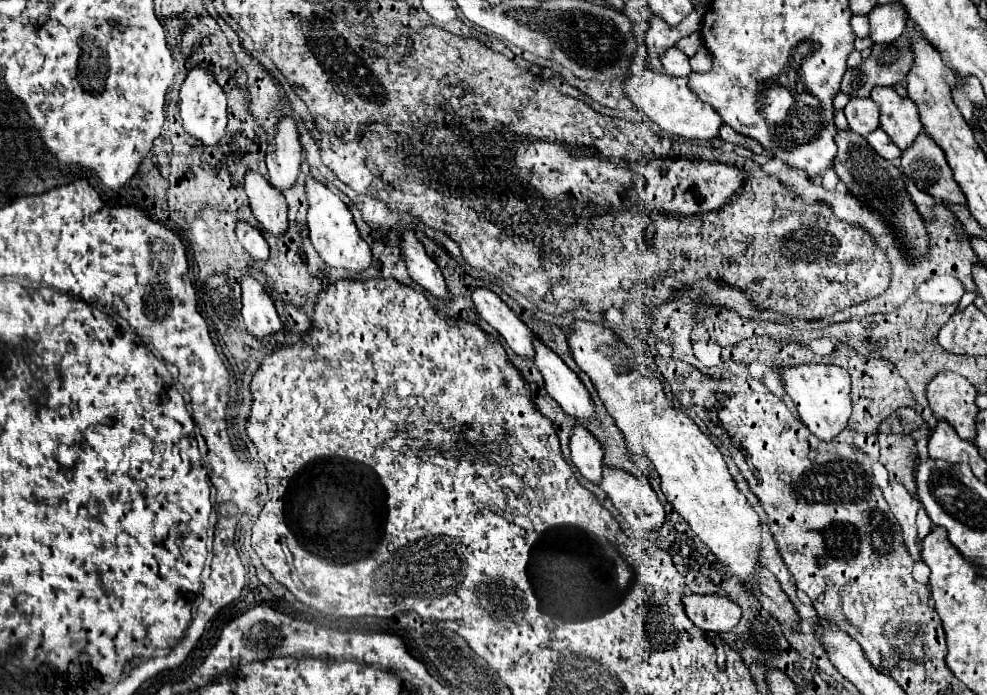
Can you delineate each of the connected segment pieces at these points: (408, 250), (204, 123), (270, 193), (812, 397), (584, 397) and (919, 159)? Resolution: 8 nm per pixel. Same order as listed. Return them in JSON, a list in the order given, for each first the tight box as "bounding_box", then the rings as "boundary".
[{"bounding_box":[402,232,452,302],"boundary":[[[404,232],[402,234],[402,258],[406,262],[408,274],[410,278],[420,284],[424,290],[428,290],[432,296],[436,296],[438,300],[448,302],[452,298],[446,280],[440,272],[440,268],[436,266],[436,262],[426,254],[424,246],[416,240],[416,236],[412,232]]]},{"bounding_box":[180,68,226,146],"boundary":[[[192,68],[180,88],[180,118],[184,130],[196,138],[202,146],[218,146],[220,138],[226,134],[226,96],[222,88],[216,84],[214,76],[206,68]]]},{"bounding_box":[244,172,288,238],"boundary":[[[258,172],[246,174],[244,188],[250,198],[252,214],[260,224],[260,230],[274,238],[284,236],[288,230],[284,196],[276,188],[272,188],[270,182],[266,178],[262,178],[262,174],[258,174]]]},{"bounding_box":[780,364,852,442],"boundary":[[[802,364],[798,368],[786,368],[780,372],[786,384],[786,392],[794,400],[800,420],[808,426],[808,430],[824,442],[836,438],[848,424],[852,414],[852,400],[850,400],[850,374],[846,374],[840,366],[826,366],[826,364]]]},{"bounding_box":[534,342,596,420],"boundary":[[[534,342],[534,348],[536,348],[534,364],[540,368],[540,372],[544,376],[548,394],[572,418],[596,420],[594,402],[592,402],[588,390],[584,388],[584,384],[580,382],[580,378],[576,376],[576,372],[572,372],[562,362],[562,358],[558,354],[554,354],[542,342]]]},{"bounding_box":[902,136,966,206],"boundary":[[[918,136],[914,144],[902,152],[902,170],[918,184],[920,190],[932,194],[934,198],[966,206],[966,196],[960,192],[944,152],[932,142],[930,136]]]}]

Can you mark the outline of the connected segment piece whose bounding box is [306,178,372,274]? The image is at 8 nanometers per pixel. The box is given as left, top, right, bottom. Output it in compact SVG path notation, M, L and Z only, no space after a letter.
M314 178L306 180L306 194L308 194L308 228L310 228L310 240L330 268L342 268L348 272L364 272L372 266L372 254L370 246L360 238L356 224L352 220L352 212L348 206L326 186L316 182Z

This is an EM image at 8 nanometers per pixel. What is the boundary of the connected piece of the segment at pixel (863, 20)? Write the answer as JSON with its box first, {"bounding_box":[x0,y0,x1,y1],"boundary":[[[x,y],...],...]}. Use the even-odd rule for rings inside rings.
{"bounding_box":[852,16,870,38],"boundary":[[[852,16],[852,30],[858,38],[866,38],[870,28],[868,28],[868,16]]]}

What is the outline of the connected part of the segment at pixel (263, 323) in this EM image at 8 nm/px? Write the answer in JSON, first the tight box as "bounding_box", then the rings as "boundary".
{"bounding_box":[242,276,284,340],"boundary":[[[252,276],[242,278],[242,318],[248,332],[258,340],[268,340],[284,328],[276,314],[274,302]]]}

